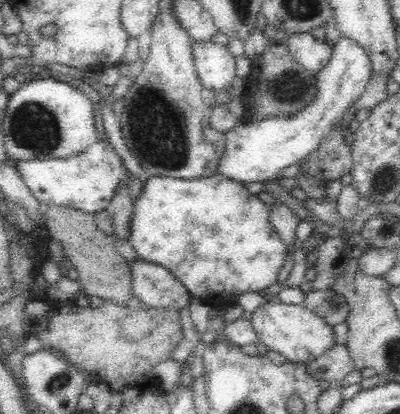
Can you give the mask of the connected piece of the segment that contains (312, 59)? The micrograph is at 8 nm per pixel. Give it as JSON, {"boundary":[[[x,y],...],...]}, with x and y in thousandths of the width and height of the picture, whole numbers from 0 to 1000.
{"boundary":[[[775,75],[725,80],[718,97],[725,133],[780,181],[793,184],[830,133],[828,109],[793,97]]]}

